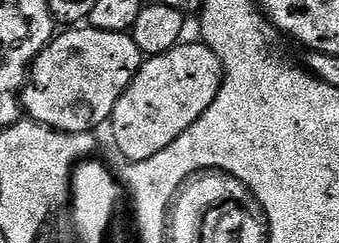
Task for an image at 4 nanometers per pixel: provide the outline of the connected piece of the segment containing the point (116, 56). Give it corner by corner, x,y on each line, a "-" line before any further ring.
79,25
73,29
55,34
49,47
45,47
36,57
30,69
30,78
22,89
23,112
33,122
43,123
53,131
63,131
69,135
85,135
93,132
102,122
109,120
116,109
116,101
128,89
130,82
142,67
144,56
136,45
133,34
121,31
101,31
89,25

